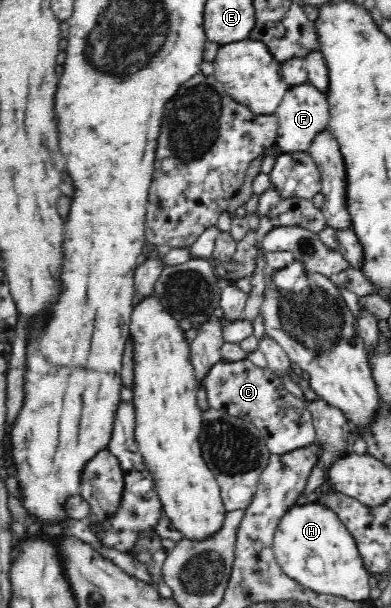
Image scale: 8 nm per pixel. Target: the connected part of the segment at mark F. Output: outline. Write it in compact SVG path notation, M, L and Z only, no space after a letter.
M309 81L296 87L290 87L285 93L282 103L275 111L279 121L276 145L282 153L308 152L314 139L327 129L329 109L327 94L318 91L309 84Z

